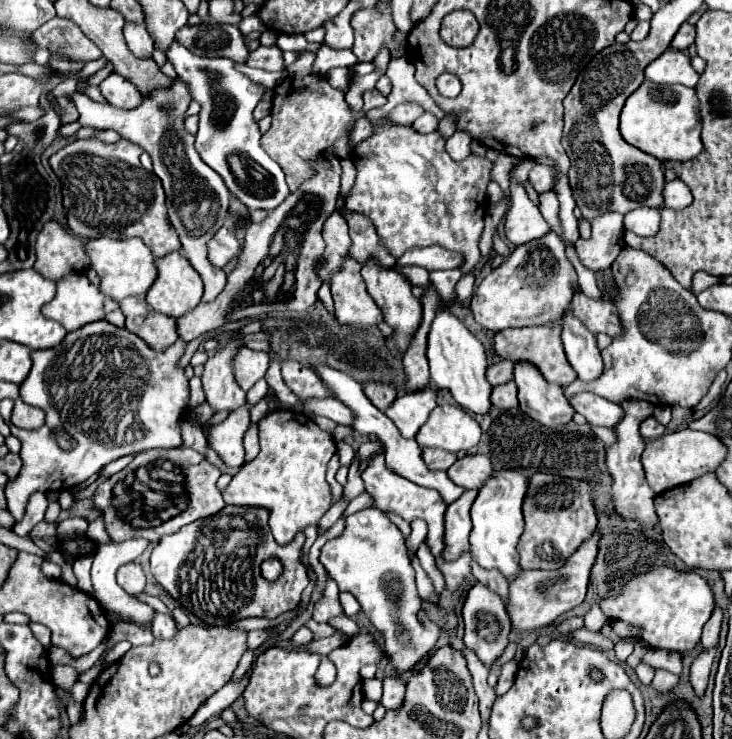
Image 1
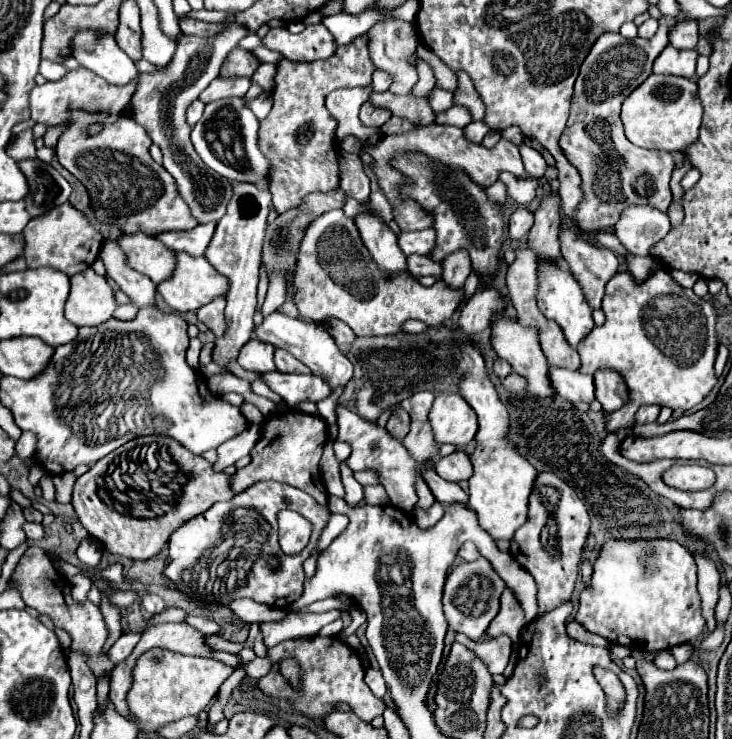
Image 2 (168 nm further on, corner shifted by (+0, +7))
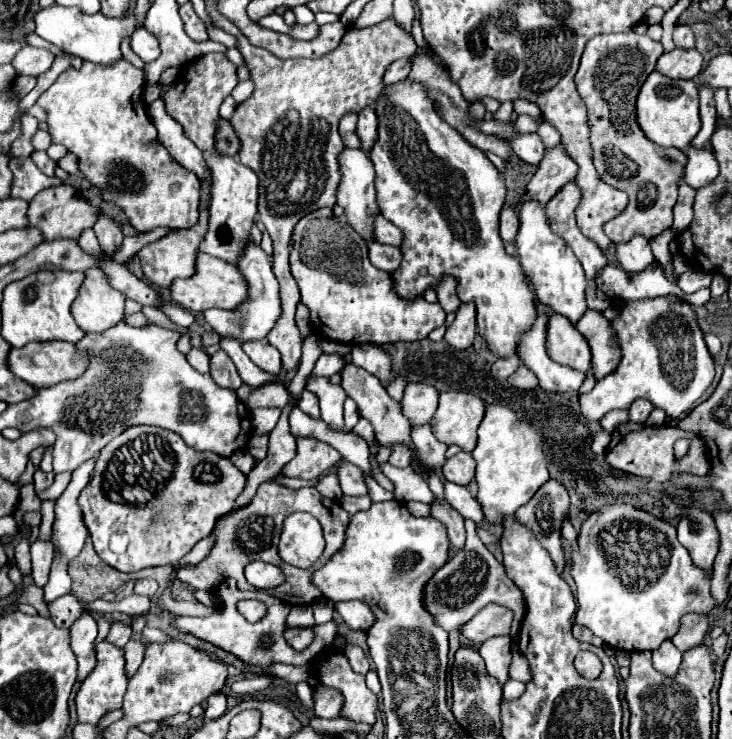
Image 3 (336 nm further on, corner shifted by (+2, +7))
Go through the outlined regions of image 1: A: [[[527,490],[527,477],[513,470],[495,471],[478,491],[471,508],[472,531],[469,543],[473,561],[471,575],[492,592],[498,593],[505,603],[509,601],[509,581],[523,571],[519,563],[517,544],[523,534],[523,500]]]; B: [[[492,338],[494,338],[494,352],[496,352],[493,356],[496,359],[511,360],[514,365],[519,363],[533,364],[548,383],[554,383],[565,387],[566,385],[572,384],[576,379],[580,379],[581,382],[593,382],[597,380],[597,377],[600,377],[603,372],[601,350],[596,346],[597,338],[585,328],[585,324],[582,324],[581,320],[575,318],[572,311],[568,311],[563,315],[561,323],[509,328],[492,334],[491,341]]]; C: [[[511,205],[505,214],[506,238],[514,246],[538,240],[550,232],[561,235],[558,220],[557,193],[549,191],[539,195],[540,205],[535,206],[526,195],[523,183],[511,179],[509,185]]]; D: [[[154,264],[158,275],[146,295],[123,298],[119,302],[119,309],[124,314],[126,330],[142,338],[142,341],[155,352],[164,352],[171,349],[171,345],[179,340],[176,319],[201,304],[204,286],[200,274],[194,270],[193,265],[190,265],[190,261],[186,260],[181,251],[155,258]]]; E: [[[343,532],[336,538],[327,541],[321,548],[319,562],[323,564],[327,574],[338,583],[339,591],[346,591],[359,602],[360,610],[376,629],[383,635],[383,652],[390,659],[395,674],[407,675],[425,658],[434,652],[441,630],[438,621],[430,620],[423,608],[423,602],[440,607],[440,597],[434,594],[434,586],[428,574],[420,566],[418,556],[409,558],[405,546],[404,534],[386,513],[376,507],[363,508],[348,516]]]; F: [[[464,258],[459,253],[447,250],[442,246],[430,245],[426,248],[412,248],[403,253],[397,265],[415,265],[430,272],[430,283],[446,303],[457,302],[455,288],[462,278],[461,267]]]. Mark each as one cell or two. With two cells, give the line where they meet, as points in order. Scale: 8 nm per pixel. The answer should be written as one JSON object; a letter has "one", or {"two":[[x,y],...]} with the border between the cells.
{"A":{"two":[[472,561],[475,561],[484,568],[499,571],[508,581]]},"B":{"two":[[561,323],[563,350],[577,378]]},"C":{"two":[[539,206],[541,215],[552,230]]},"D":{"two":[[145,295],[145,301],[153,309],[175,319]]},"E":{"two":[[411,558],[409,562],[414,573],[413,580],[421,601]]},"F":{"two":[[460,269],[458,267],[435,269],[430,272]]}}

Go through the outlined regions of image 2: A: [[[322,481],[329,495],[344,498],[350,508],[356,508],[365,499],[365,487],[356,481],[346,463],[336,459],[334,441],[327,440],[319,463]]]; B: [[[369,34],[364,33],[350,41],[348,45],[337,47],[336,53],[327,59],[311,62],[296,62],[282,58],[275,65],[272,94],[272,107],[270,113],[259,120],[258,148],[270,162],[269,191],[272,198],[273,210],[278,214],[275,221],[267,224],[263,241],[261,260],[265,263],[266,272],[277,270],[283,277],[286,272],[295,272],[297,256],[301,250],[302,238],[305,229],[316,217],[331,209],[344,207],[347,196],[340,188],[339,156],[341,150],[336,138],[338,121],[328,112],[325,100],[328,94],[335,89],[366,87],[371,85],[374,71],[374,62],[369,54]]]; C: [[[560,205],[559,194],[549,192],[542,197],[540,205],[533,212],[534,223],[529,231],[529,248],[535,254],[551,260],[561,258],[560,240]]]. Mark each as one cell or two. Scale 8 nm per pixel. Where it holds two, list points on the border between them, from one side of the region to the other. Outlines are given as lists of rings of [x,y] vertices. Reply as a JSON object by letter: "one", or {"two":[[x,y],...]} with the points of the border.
{"A":{"two":[[341,462],[340,477],[344,488],[344,497]]},"B":{"two":[[339,188],[329,189],[326,192],[311,192],[292,209],[288,209],[278,215]]},"C":"one"}

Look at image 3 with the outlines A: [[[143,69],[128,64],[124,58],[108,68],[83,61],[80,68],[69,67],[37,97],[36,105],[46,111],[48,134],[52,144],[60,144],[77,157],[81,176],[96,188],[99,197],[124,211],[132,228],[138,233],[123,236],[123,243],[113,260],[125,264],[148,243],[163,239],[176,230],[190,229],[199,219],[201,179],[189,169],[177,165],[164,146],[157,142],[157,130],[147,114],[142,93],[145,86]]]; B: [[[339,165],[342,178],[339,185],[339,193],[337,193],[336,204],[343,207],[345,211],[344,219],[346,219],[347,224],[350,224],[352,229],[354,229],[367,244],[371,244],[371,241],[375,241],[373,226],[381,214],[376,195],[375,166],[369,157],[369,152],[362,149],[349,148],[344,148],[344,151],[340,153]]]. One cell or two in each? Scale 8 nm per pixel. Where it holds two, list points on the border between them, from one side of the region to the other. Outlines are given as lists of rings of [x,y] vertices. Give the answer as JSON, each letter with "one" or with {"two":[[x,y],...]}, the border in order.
{"A":{"two":[[176,229],[158,226],[138,233]]},"B":"one"}

